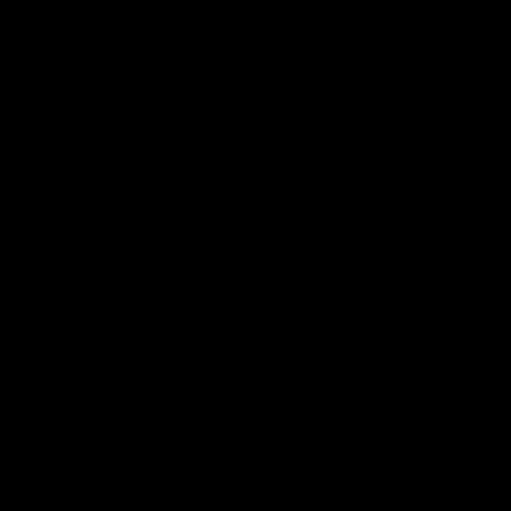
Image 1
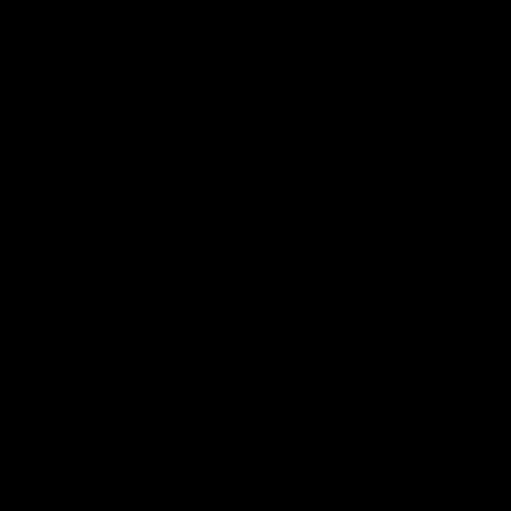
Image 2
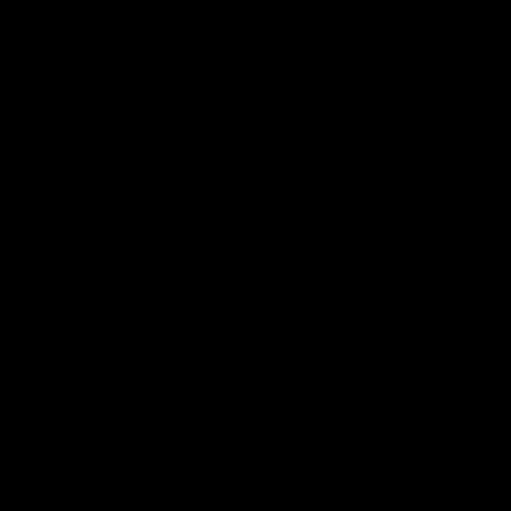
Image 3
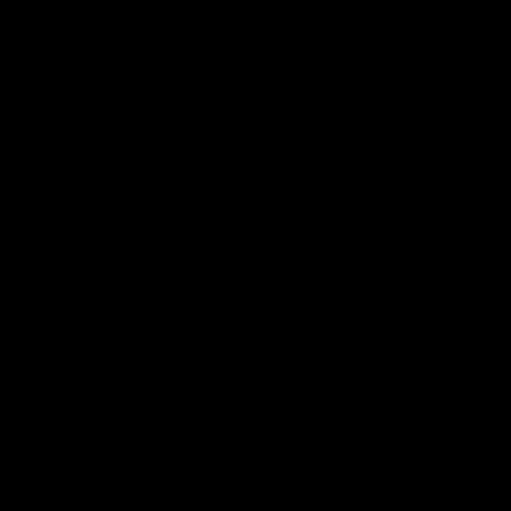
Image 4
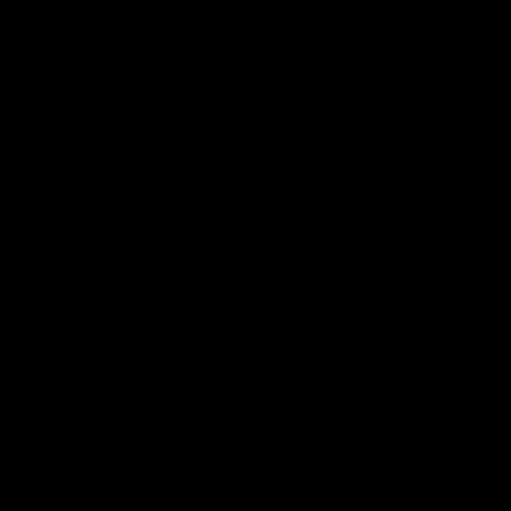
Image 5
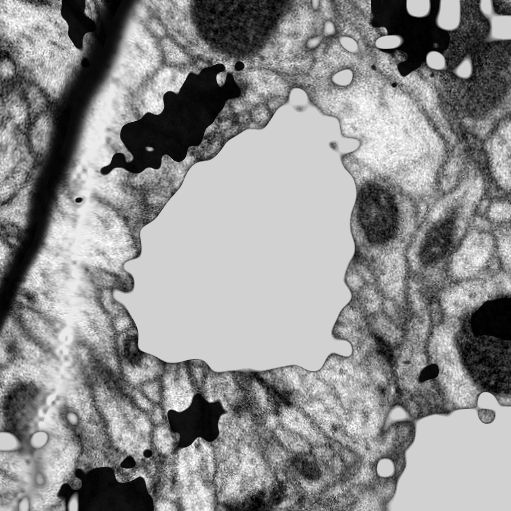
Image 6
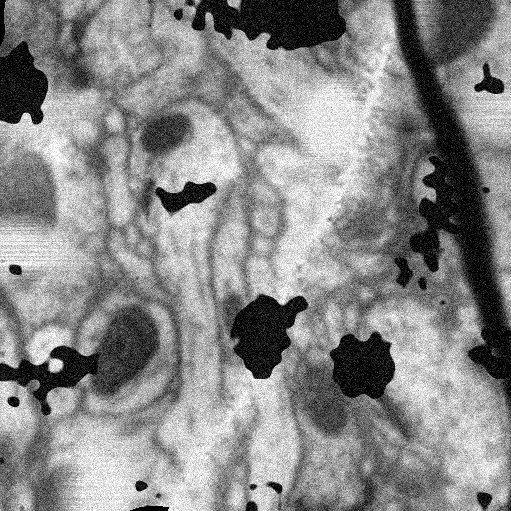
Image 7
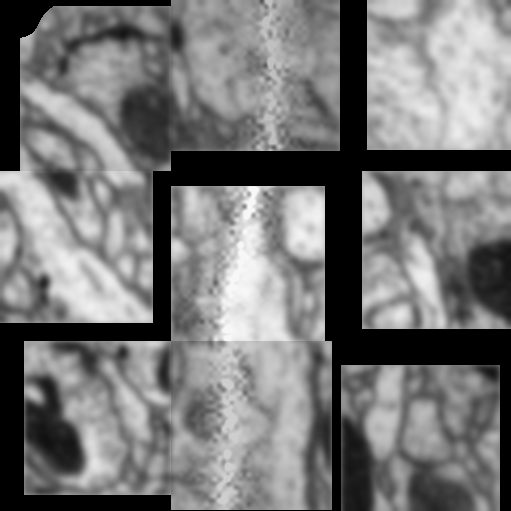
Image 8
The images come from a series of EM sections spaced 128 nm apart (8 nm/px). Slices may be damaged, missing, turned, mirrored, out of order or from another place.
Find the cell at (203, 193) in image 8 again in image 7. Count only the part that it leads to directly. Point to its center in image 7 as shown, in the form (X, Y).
(320, 270)

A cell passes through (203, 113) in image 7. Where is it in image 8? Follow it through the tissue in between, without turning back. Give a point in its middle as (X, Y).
(163, 348)

